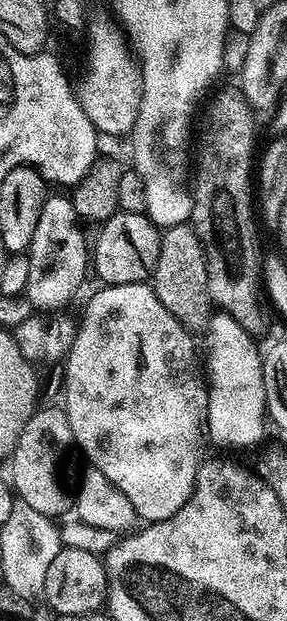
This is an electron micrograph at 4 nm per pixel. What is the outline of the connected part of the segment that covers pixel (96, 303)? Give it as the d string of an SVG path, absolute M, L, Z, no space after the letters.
M149 282L129 283L128 285L109 285L99 286L99 291L91 297L86 303L86 312L82 315L82 323L77 324L74 340L67 353L64 366L66 366L66 403L64 410L68 417L70 426L70 437L75 448L82 450L82 455L87 459L89 466L93 470L104 473L128 501L132 501L132 509L139 520L149 521L150 523L159 523L172 513L176 513L188 501L188 497L194 491L194 482L198 472L200 454L198 455L198 446L204 443L204 424L206 421L206 406L208 405L208 383L203 378L204 371L200 366L200 351L194 348L195 336L186 330L164 305L160 305L160 297L156 297L153 286Z

